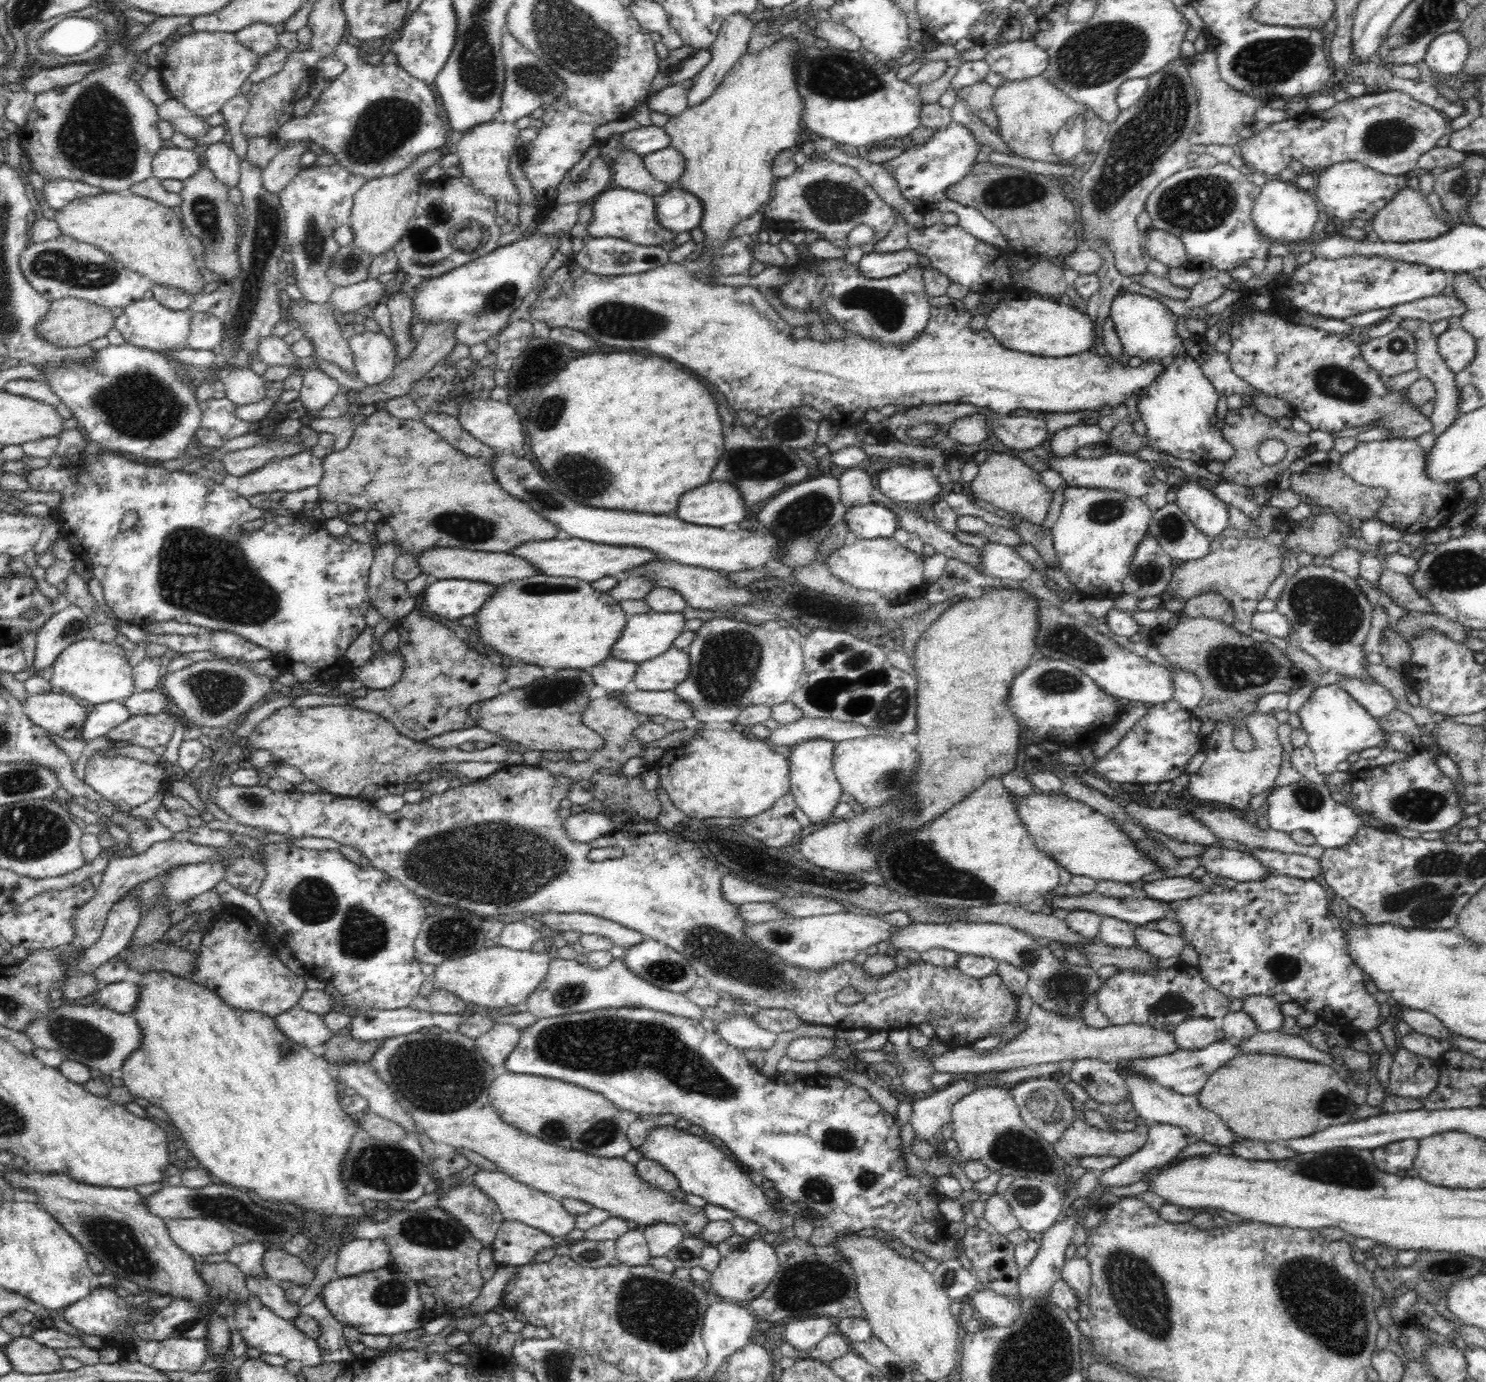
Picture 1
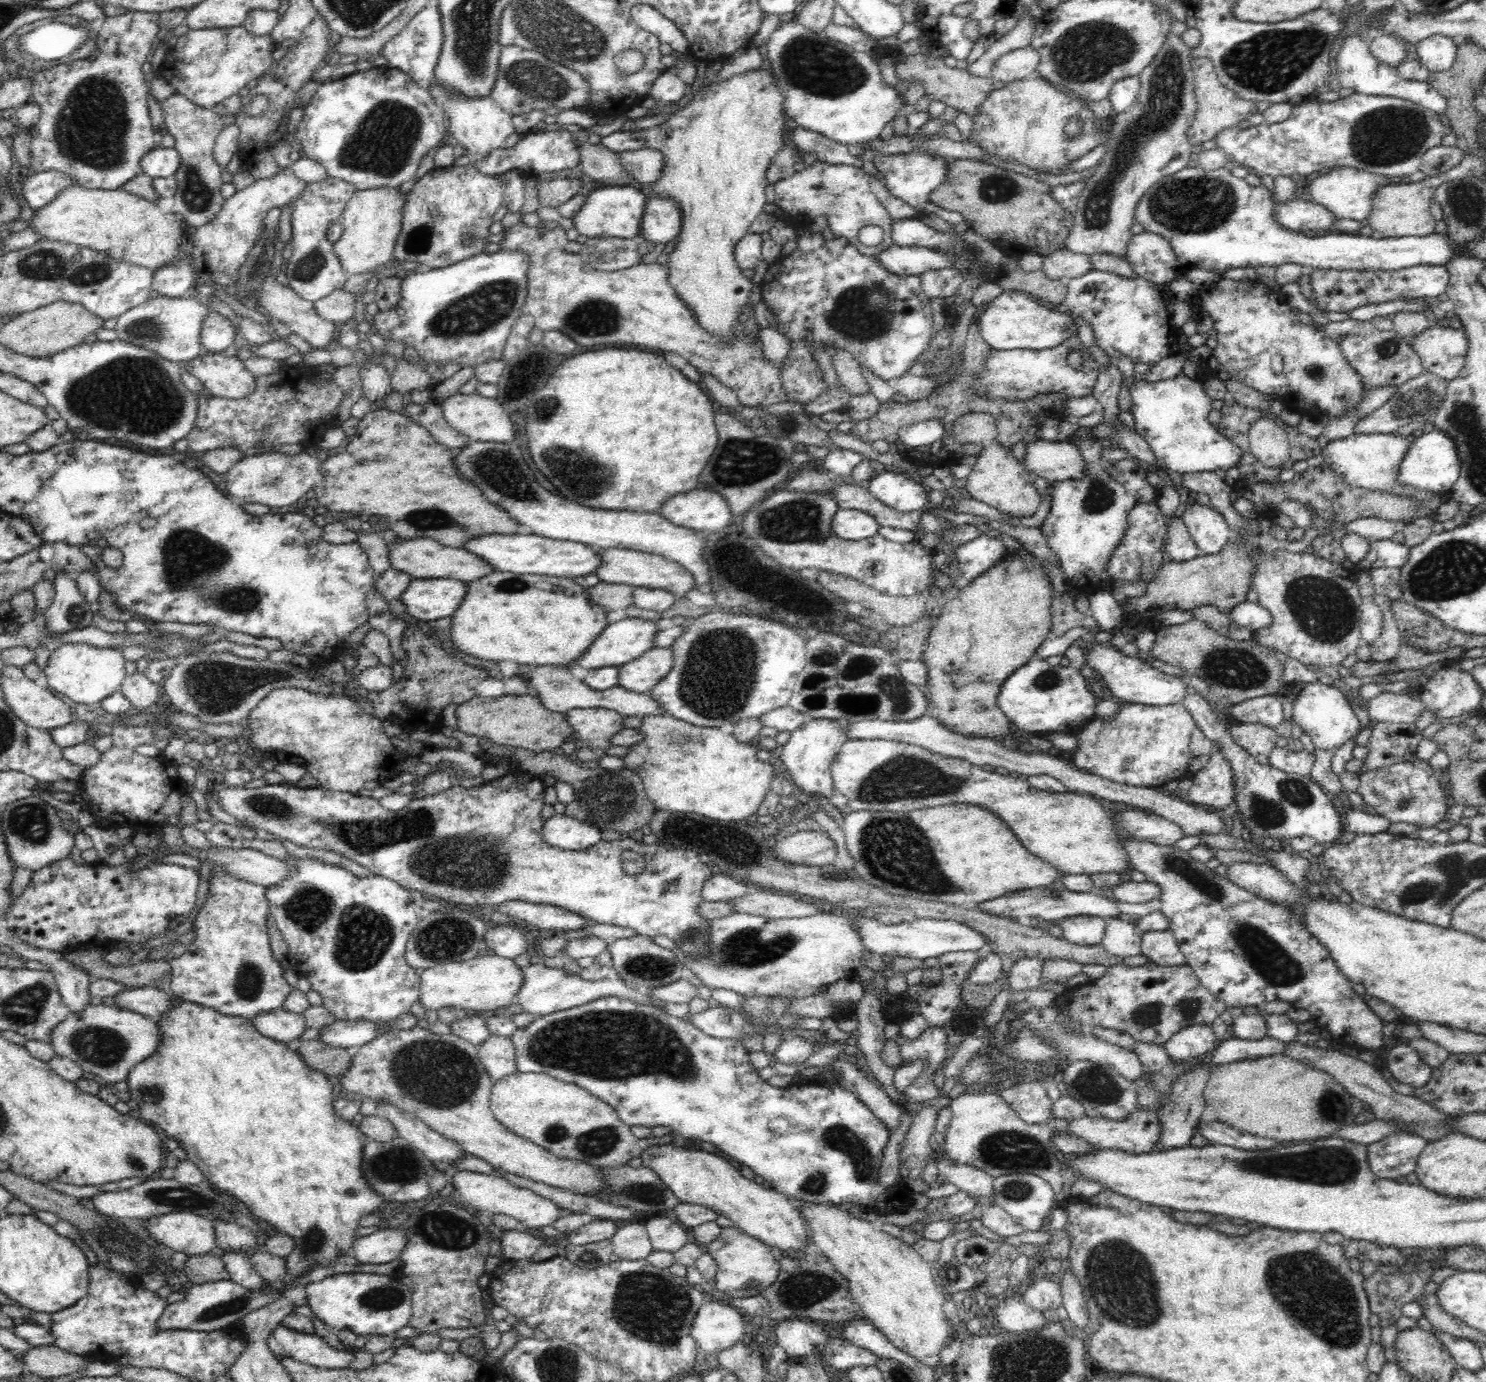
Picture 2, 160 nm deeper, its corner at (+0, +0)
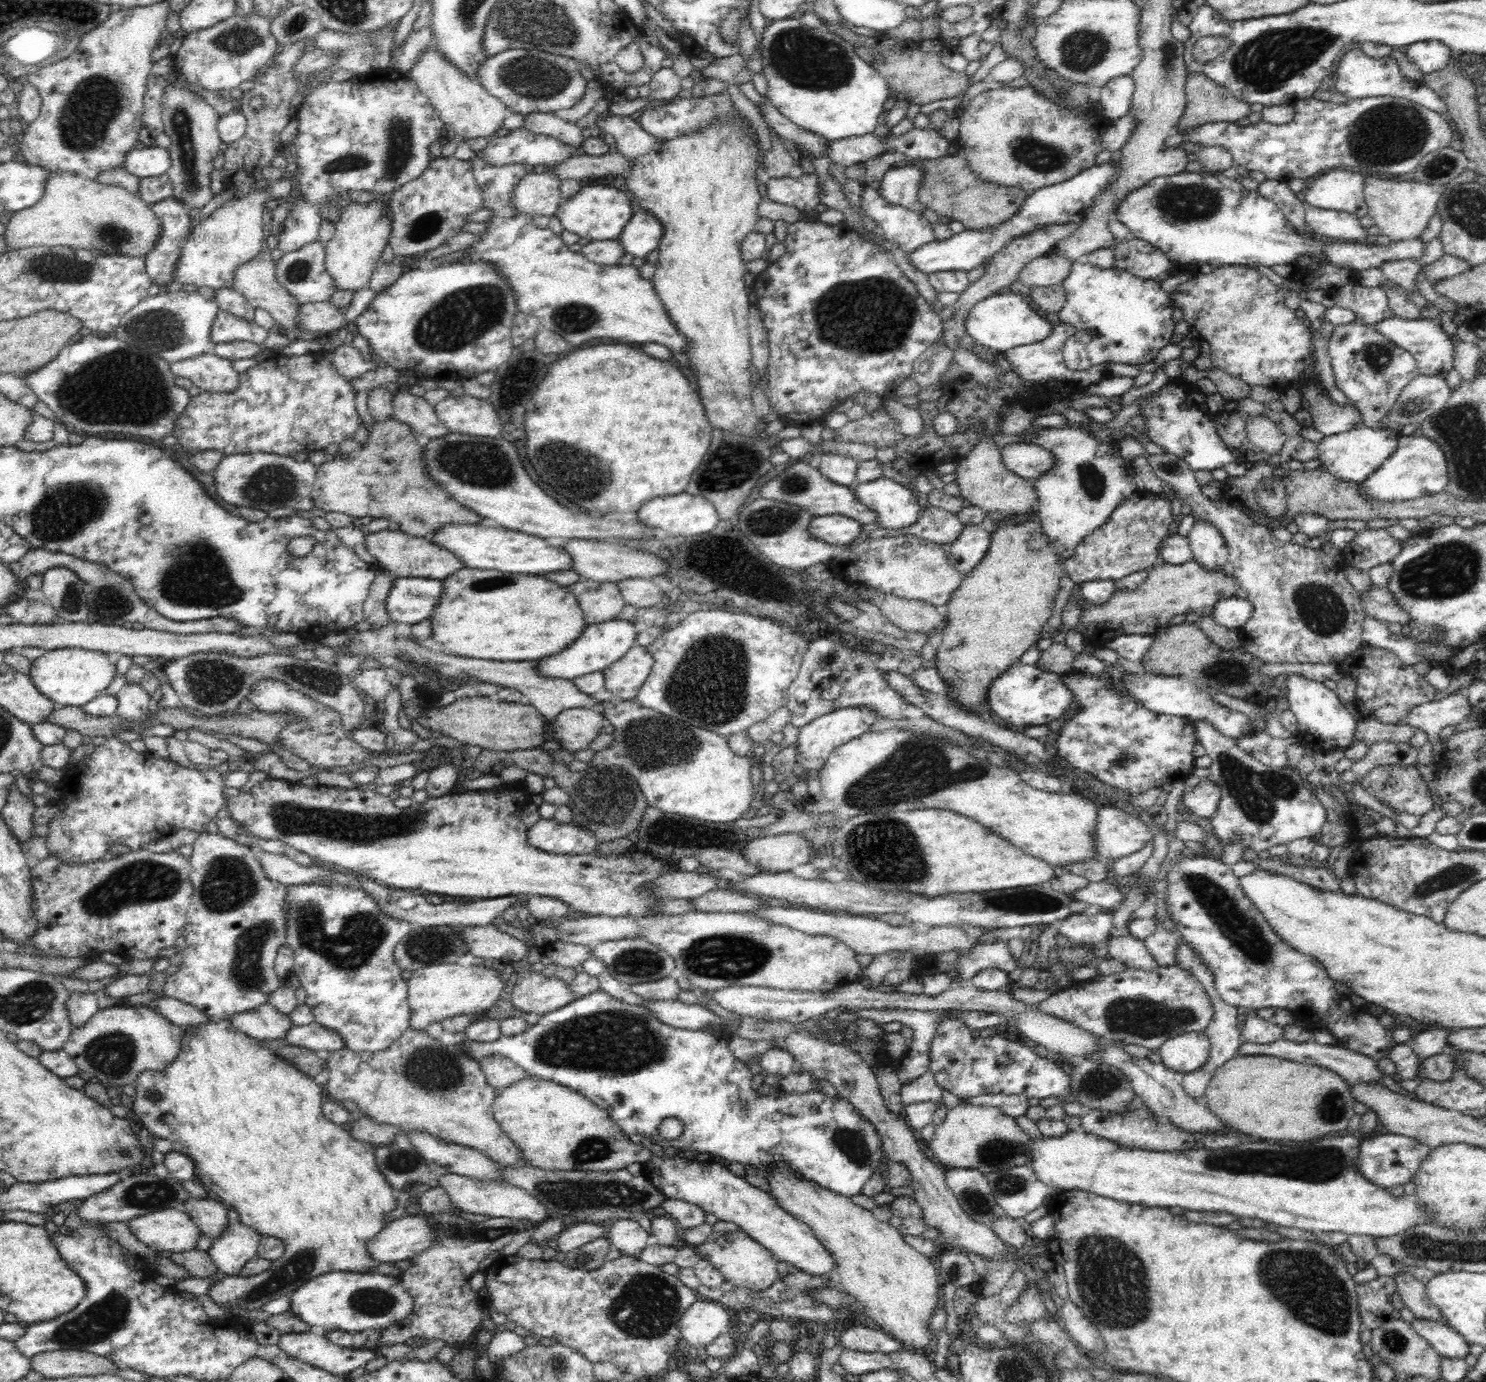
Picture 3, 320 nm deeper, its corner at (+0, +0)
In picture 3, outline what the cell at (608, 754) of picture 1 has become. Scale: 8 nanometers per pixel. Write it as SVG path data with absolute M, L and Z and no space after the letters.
M568 708L560 712L560 714L549 723L548 728L550 732L552 732L552 740L556 740L563 750L574 753L588 748L590 742L599 735L598 732L600 732L600 728L608 724L610 723L608 723L608 720L601 712L592 709Z

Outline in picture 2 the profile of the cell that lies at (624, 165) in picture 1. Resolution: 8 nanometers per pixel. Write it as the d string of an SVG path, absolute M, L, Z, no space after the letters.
M585 141L579 144L579 166L585 176L603 186L629 186L634 179L620 165L619 153L598 144Z

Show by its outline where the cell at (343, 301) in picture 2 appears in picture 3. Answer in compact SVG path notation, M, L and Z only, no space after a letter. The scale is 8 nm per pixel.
M330 301L302 304L298 310L297 322L301 330L312 330L325 336L346 324L345 314Z

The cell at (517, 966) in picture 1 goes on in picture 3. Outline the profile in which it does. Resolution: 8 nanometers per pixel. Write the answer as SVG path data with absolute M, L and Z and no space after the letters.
M434 964L413 971L407 980L407 1003L411 1010L410 1028L424 1030L432 1022L488 1010L506 987L502 975L485 965L464 967L458 964Z

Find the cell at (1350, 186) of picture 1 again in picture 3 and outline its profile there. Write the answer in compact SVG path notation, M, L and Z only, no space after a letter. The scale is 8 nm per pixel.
M1333 169L1316 177L1305 189L1304 198L1309 207L1367 216L1364 178L1346 169Z

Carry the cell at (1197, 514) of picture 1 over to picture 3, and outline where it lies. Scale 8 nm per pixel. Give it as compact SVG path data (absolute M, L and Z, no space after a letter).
M1196 519L1187 537L1194 562L1208 570L1224 570L1233 574L1225 538L1211 522Z

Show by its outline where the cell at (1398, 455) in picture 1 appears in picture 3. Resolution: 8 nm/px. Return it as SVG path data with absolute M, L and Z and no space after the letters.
M1366 425L1356 427L1346 432L1325 436L1317 443L1319 459L1330 474L1344 481L1354 483L1366 480L1392 453L1398 448L1400 434L1389 430L1368 428Z

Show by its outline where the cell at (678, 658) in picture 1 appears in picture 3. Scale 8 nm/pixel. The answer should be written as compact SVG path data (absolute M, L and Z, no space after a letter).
M634 645L626 656L601 671L606 679L605 690L617 700L636 700L640 688L652 672L652 666L654 659L647 648Z

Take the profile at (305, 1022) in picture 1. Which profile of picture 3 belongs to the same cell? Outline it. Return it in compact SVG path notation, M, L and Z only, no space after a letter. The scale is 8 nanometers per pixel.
M264 1003L229 1018L230 1024L240 1032L256 1040L278 1040L292 1028L287 1014L278 1012L271 1004Z

